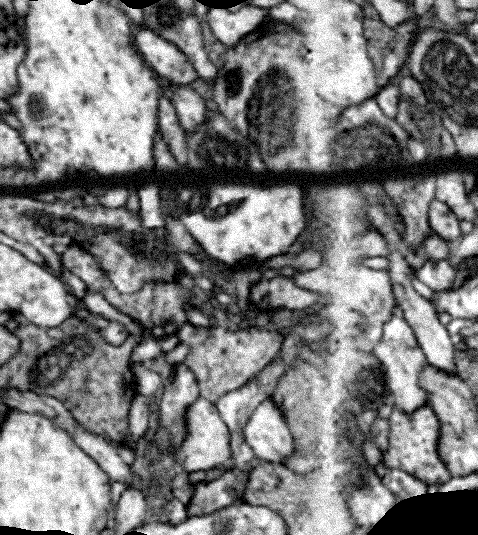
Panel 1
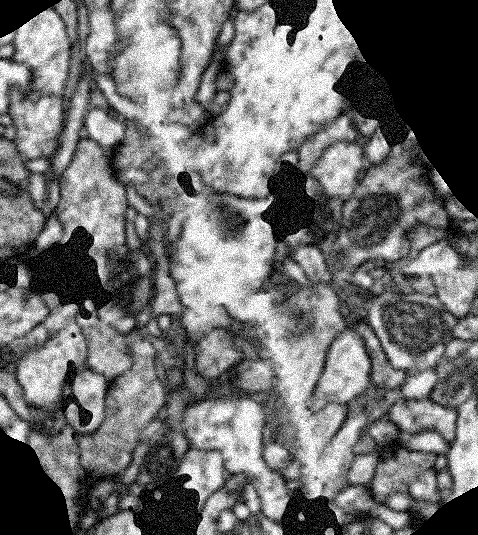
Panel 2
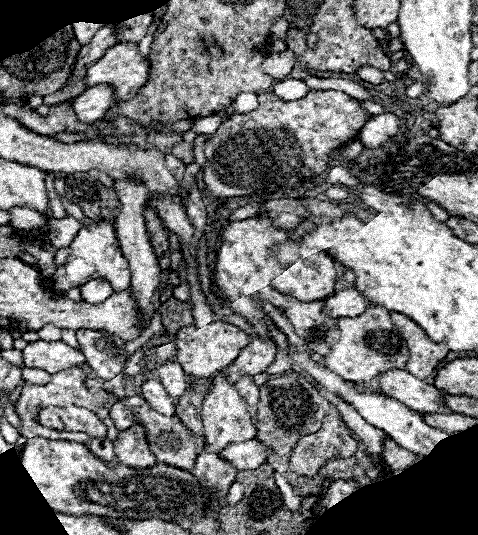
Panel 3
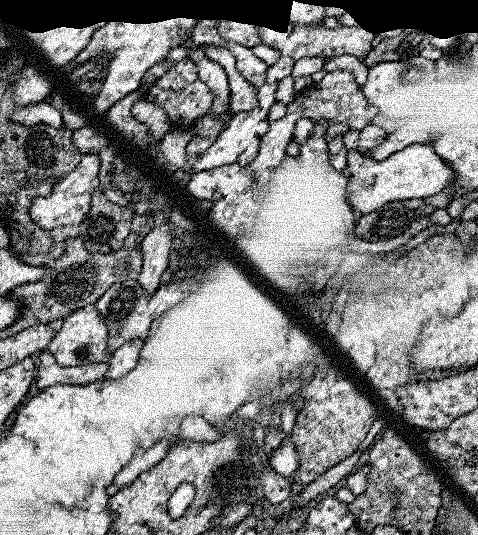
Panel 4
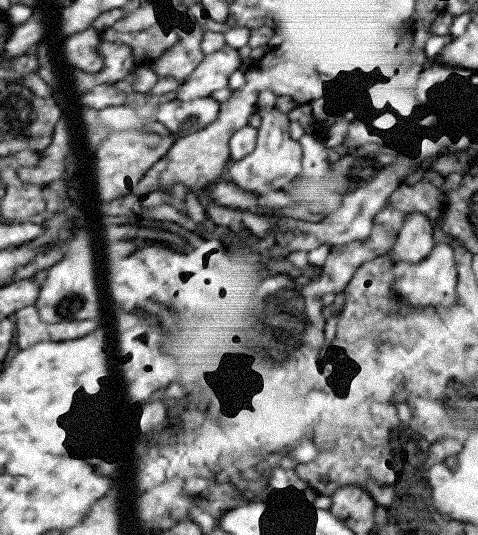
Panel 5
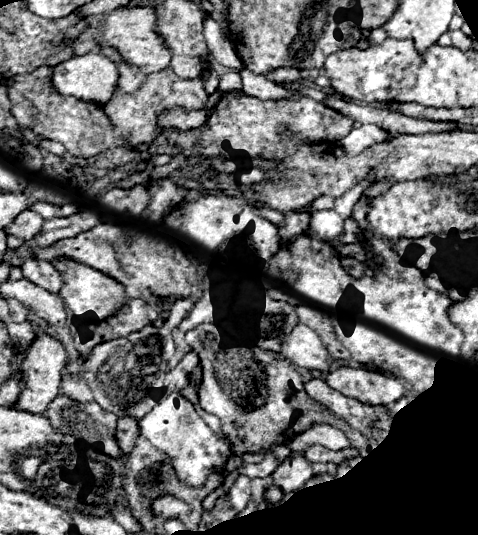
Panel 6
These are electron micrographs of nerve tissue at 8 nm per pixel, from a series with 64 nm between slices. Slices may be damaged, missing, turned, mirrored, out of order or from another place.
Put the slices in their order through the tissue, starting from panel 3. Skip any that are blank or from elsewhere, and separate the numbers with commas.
3, 5, 4, 2, 6, 1

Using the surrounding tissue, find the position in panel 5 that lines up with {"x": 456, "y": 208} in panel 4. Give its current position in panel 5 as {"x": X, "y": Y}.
{"x": 429, "y": 157}

